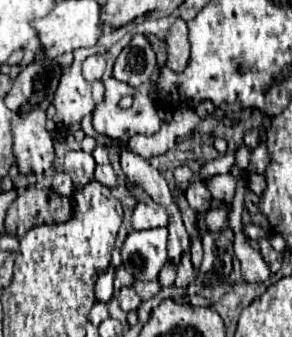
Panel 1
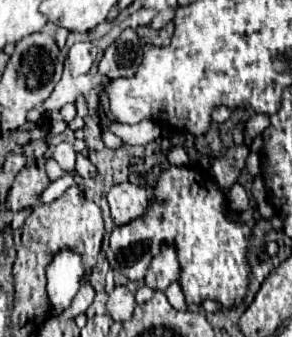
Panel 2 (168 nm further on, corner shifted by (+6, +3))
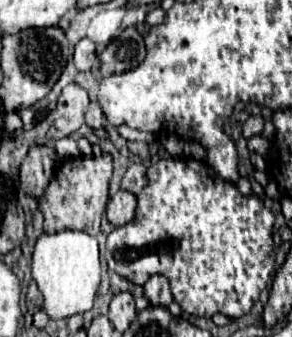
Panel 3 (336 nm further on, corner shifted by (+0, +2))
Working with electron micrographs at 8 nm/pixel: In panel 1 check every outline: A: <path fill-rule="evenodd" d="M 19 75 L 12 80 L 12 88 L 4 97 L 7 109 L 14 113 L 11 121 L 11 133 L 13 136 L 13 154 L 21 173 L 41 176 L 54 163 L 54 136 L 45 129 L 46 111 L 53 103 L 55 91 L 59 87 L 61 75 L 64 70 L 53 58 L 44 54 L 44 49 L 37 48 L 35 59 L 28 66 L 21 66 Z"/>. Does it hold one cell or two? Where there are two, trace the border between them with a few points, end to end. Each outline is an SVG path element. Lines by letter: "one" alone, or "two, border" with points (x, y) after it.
A: one

